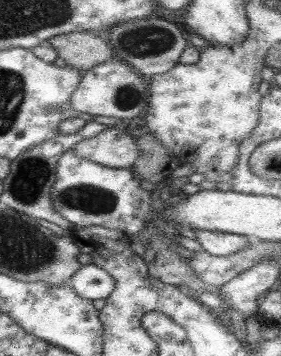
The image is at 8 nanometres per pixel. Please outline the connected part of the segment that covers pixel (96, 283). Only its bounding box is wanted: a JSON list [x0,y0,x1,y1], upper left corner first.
[65,263,115,302]

